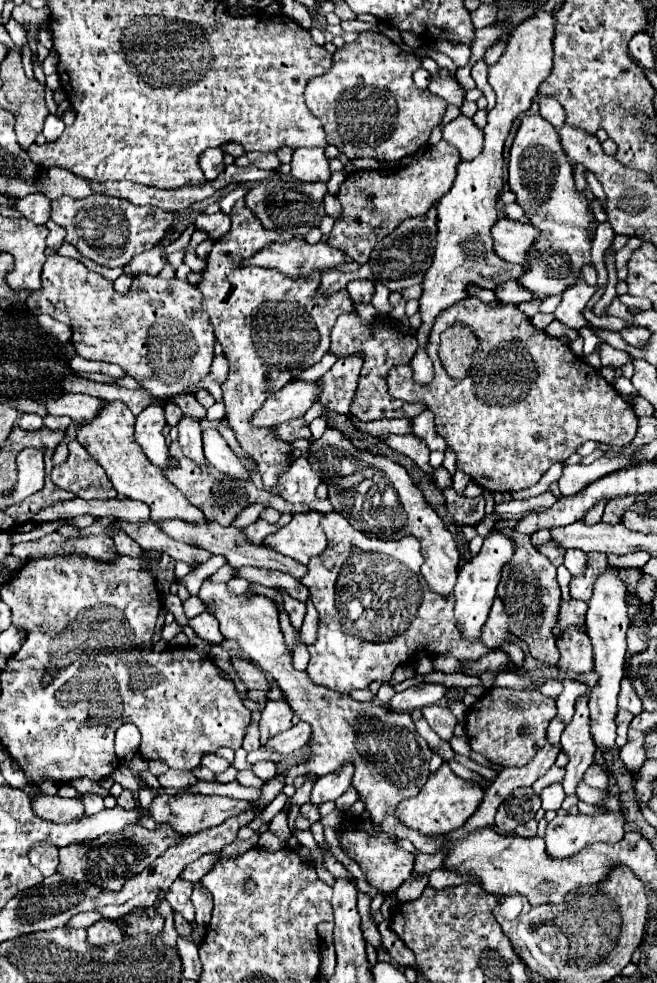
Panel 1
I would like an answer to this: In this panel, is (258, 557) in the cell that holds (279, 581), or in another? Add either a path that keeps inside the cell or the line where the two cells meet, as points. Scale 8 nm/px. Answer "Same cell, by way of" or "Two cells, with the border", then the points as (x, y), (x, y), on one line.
Two cells, with the border (237, 570), (245, 567), (277, 570), (280, 572), (285, 572), (286, 574), (292, 575), (294, 576), (294, 578), (299, 579)

